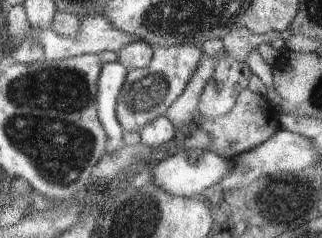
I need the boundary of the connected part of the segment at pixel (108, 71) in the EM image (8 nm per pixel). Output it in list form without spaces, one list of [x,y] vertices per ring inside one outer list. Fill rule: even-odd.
[[[118,61],[100,66],[96,81],[95,107],[100,126],[103,126],[107,143],[104,155],[113,153],[124,146],[122,129],[115,115],[115,100],[119,96],[128,71]]]

